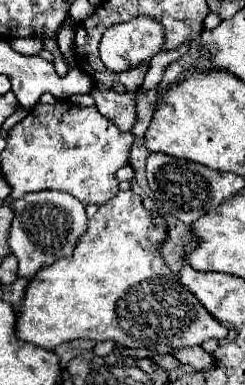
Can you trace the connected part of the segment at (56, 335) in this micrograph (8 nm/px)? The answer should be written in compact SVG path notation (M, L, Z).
M118 191L118 195L110 199L110 203L100 205L96 217L88 221L88 231L74 249L74 255L40 269L28 283L24 307L16 323L18 337L44 349L54 349L74 339L92 339L114 341L128 349L146 349L158 355L172 355L184 347L198 347L208 339L226 339L228 329L198 303L194 293L182 287L164 263L160 245L164 245L166 239L168 229L164 225L154 225L154 215L144 209L142 199L134 191Z

